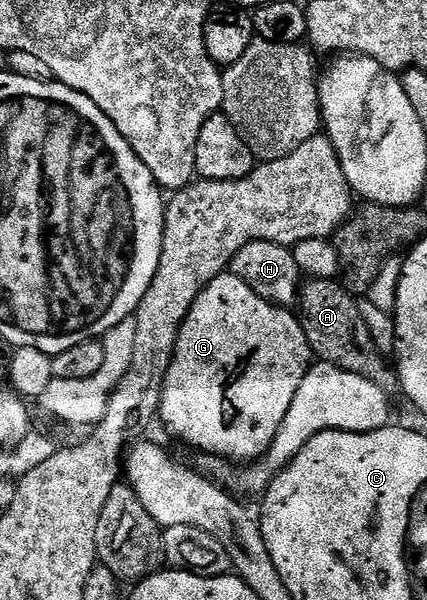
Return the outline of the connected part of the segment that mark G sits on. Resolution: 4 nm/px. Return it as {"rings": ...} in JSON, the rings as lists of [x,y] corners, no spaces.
{"rings":[[[229,274],[216,277],[199,294],[180,326],[158,407],[163,426],[180,443],[226,460],[257,462],[265,456],[280,422],[284,422],[284,414],[288,414],[288,406],[292,406],[292,398],[296,398],[296,390],[300,390],[300,382],[304,382],[312,366],[301,319],[292,313],[260,298],[252,286]]]}

